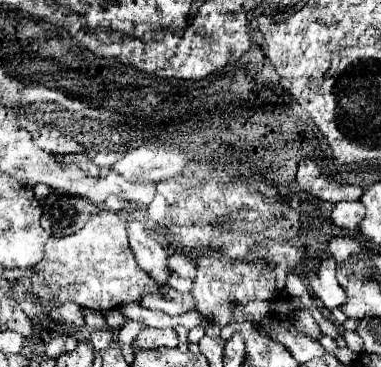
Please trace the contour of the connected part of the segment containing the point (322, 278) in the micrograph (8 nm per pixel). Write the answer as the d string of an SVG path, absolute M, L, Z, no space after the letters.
M324 259L324 261L320 263L320 267L312 269L308 281L310 281L312 289L316 291L316 295L320 297L320 301L322 301L324 305L332 307L332 305L338 303L338 299L340 299L338 305L344 303L346 293L342 291L342 287L340 287L338 281L336 281L336 267L334 267L334 261L332 261L332 259Z

